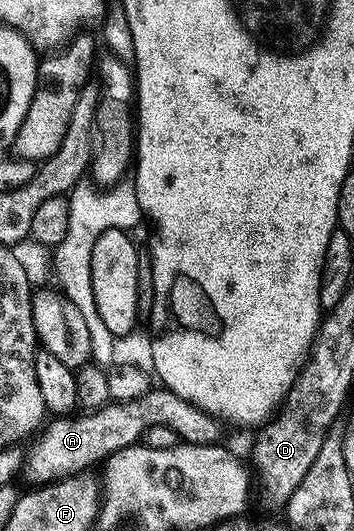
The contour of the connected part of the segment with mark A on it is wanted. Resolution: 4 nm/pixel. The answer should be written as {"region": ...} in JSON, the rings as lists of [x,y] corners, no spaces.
{"region":[[[153,387],[145,395],[141,395],[141,399],[133,399],[132,401],[111,401],[97,409],[88,412],[83,417],[75,417],[76,415],[59,415],[54,418],[52,425],[47,430],[42,430],[43,435],[36,441],[35,447],[28,450],[25,459],[26,476],[31,476],[35,483],[44,483],[54,481],[60,477],[66,477],[67,474],[77,473],[79,470],[86,470],[91,463],[100,460],[106,460],[117,451],[121,451],[125,447],[136,444],[147,432],[149,427],[169,427],[173,431],[177,431],[180,442],[189,445],[213,445],[220,440],[219,437],[223,433],[223,429],[219,426],[220,418],[213,412],[207,412],[201,406],[197,406],[192,401],[178,397],[174,391],[166,387]]]}

